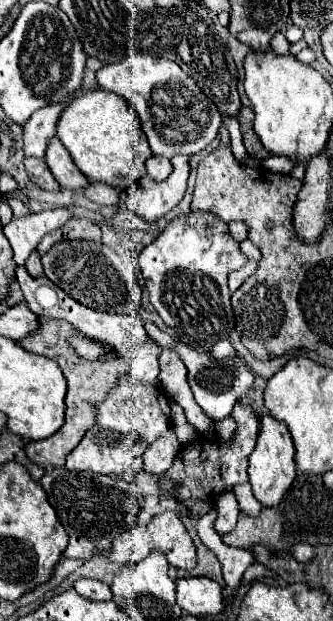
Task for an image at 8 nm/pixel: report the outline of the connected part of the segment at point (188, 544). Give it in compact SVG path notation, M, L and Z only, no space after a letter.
M164 511L160 515L154 515L146 525L136 525L130 531L122 533L118 539L114 539L110 557L120 567L124 567L128 563L136 563L136 561L144 559L146 553L152 553L152 551L166 553L168 563L174 565L174 567L178 567L178 569L190 571L190 569L196 567L196 547L194 547L194 541L188 535L188 531L186 531L180 515L174 513L174 511Z

